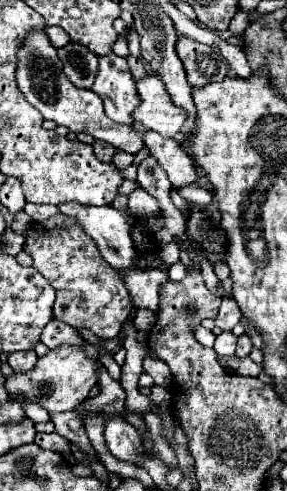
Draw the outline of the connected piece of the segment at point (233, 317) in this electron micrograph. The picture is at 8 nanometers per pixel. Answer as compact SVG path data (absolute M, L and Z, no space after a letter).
M224 298L224 300L222 300L222 306L220 306L220 310L218 310L218 316L214 318L214 322L216 322L216 326L222 328L222 330L232 330L232 328L240 322L240 318L242 318L242 314L240 314L238 304L236 304L234 300Z

